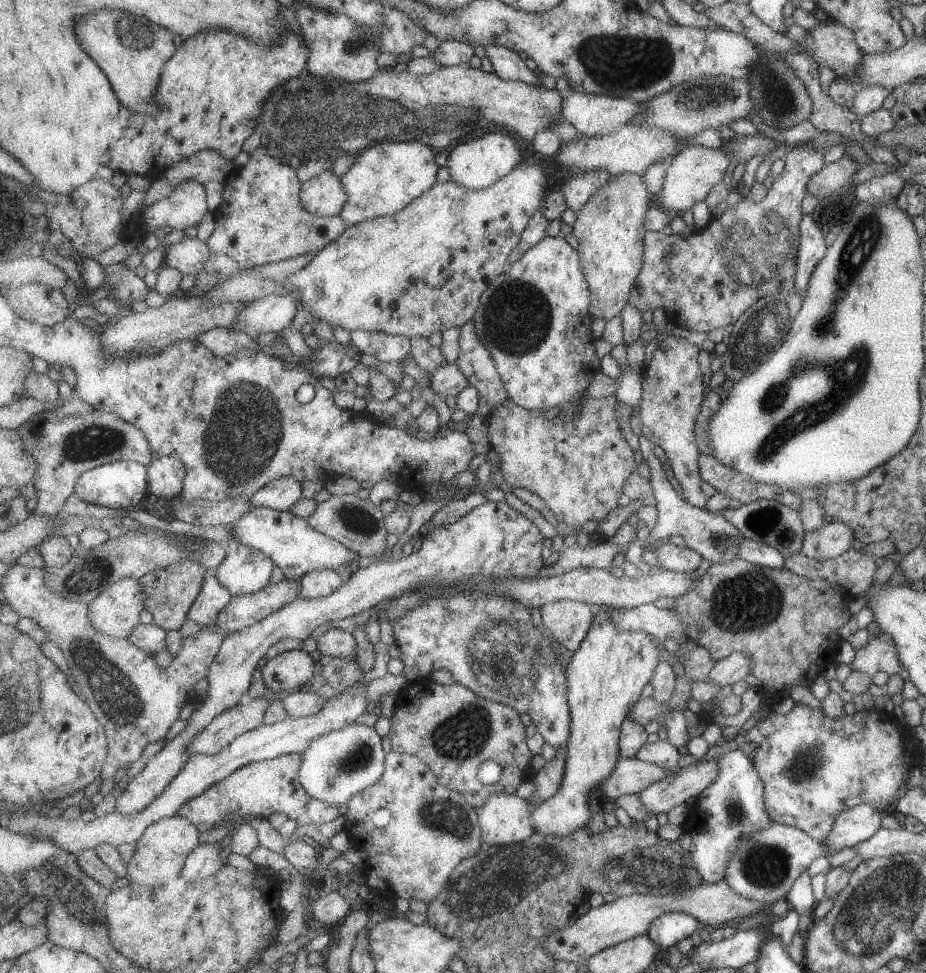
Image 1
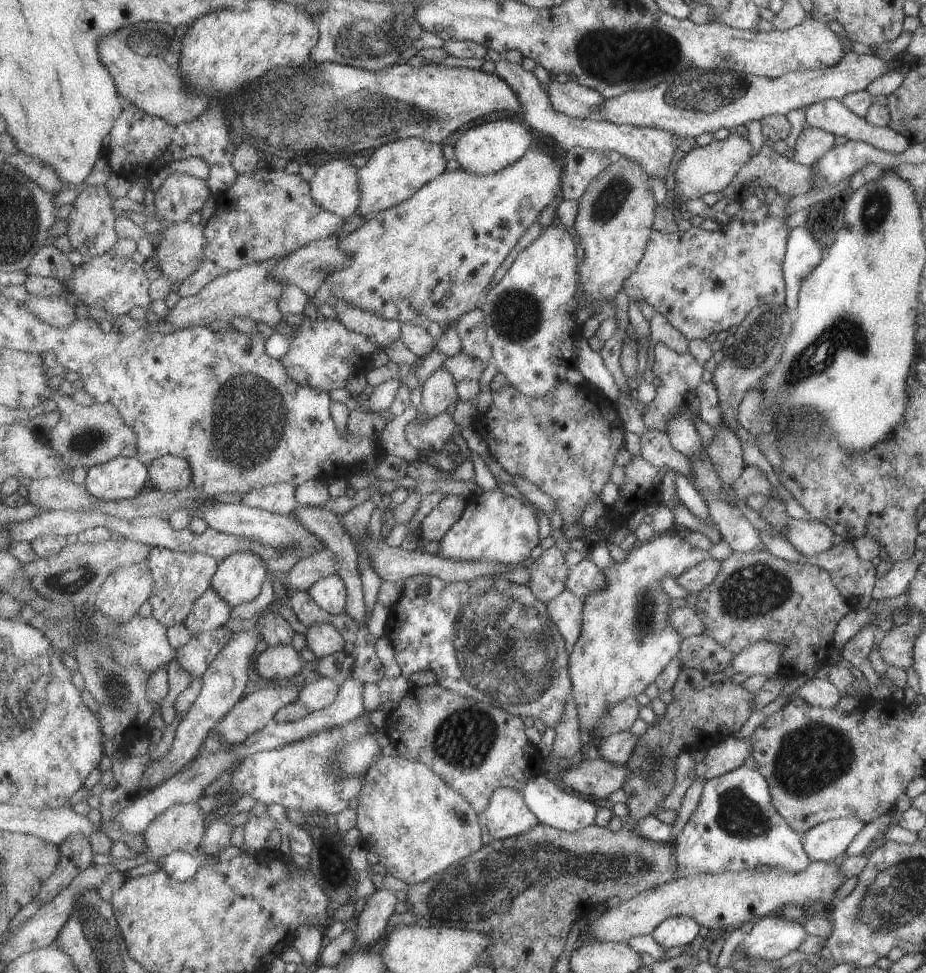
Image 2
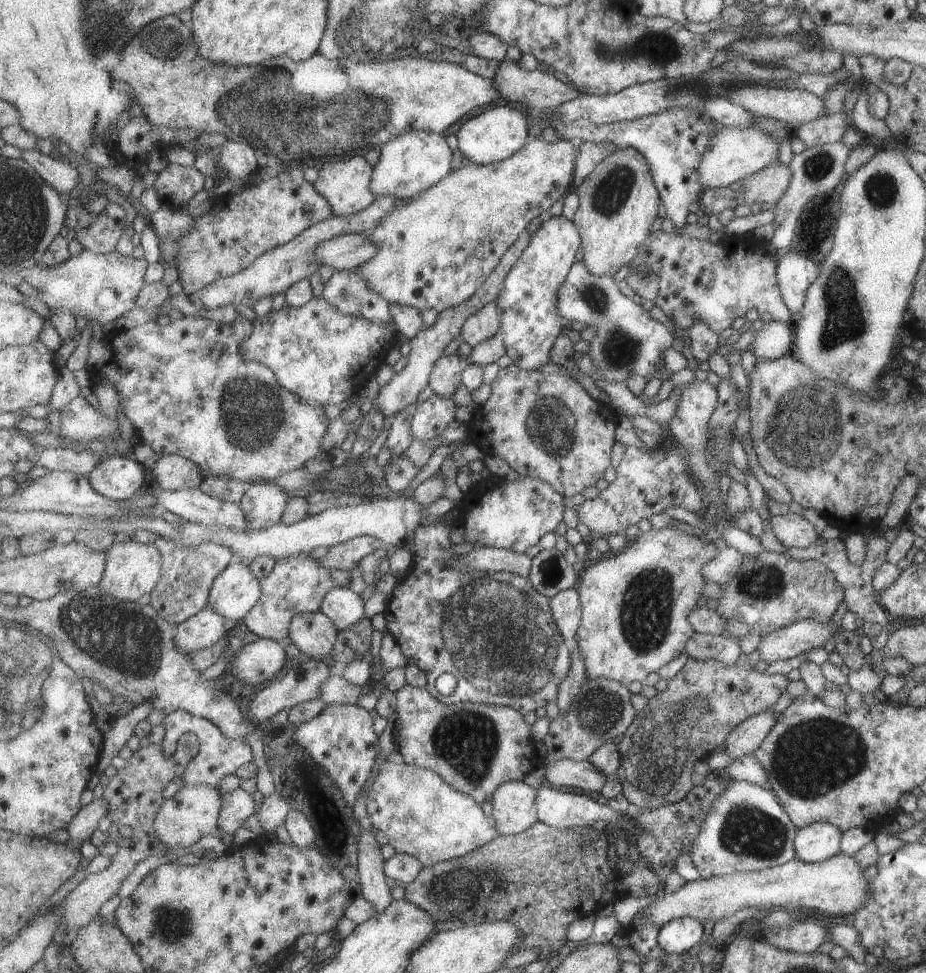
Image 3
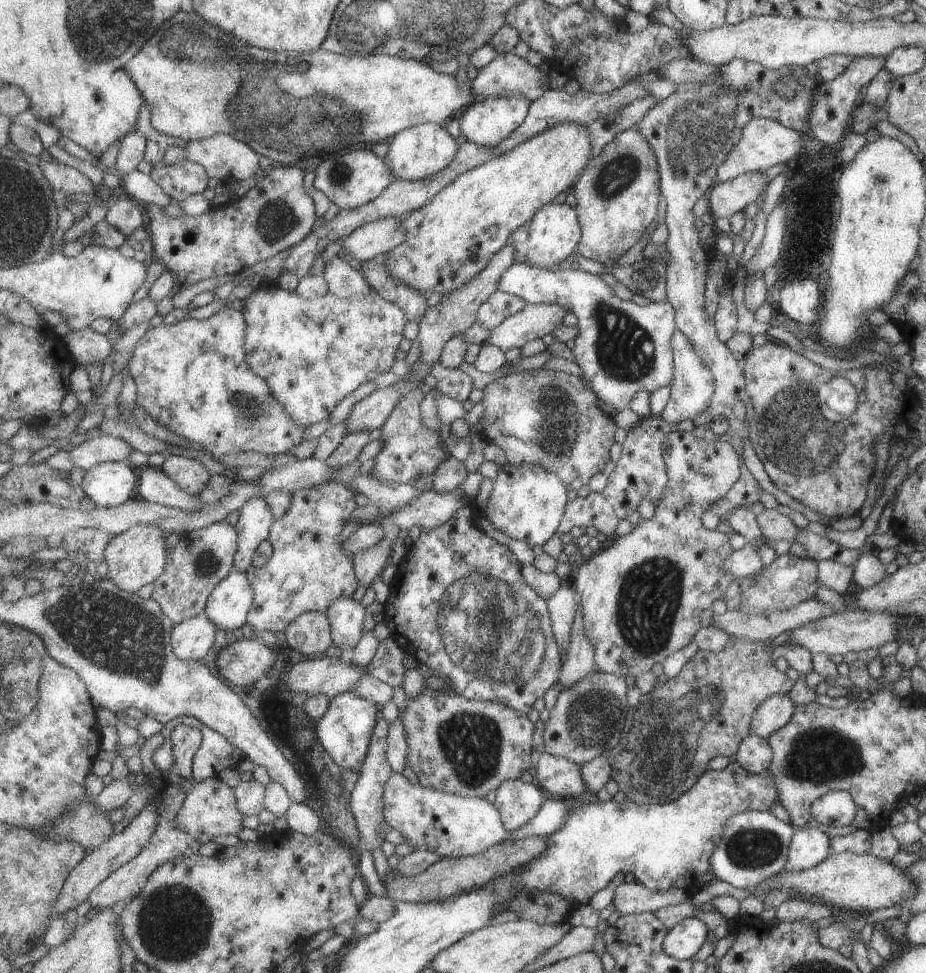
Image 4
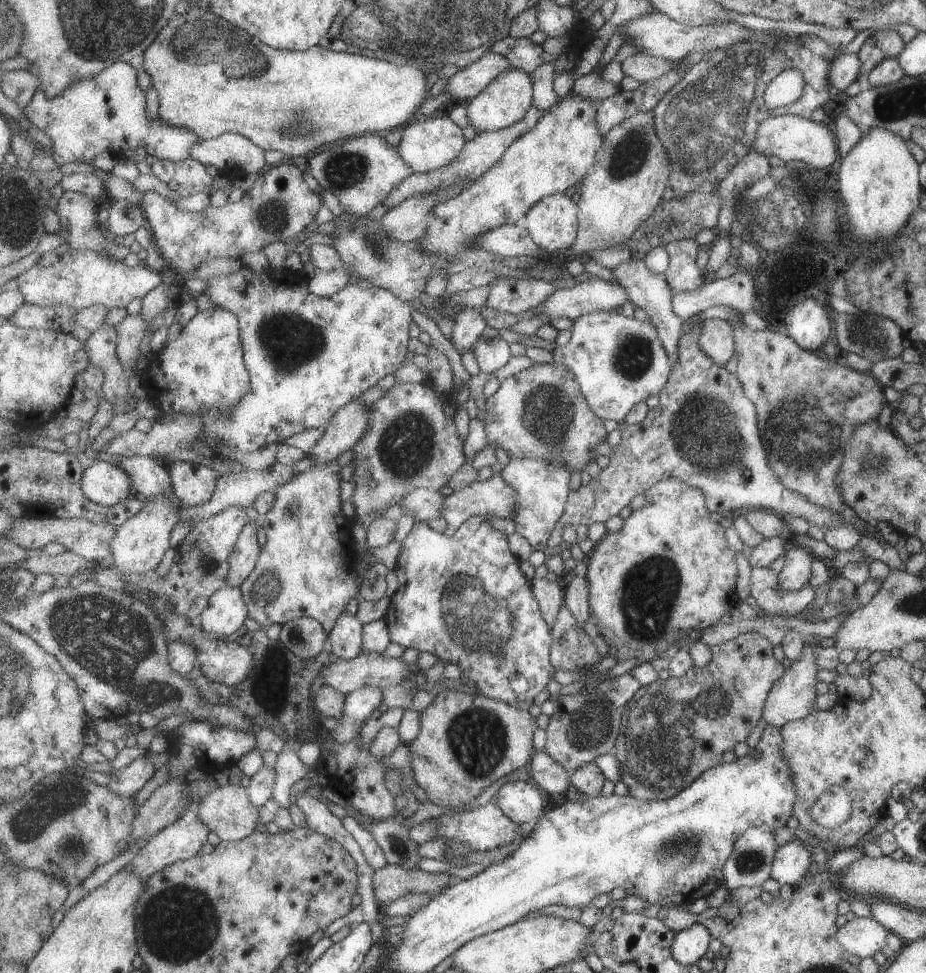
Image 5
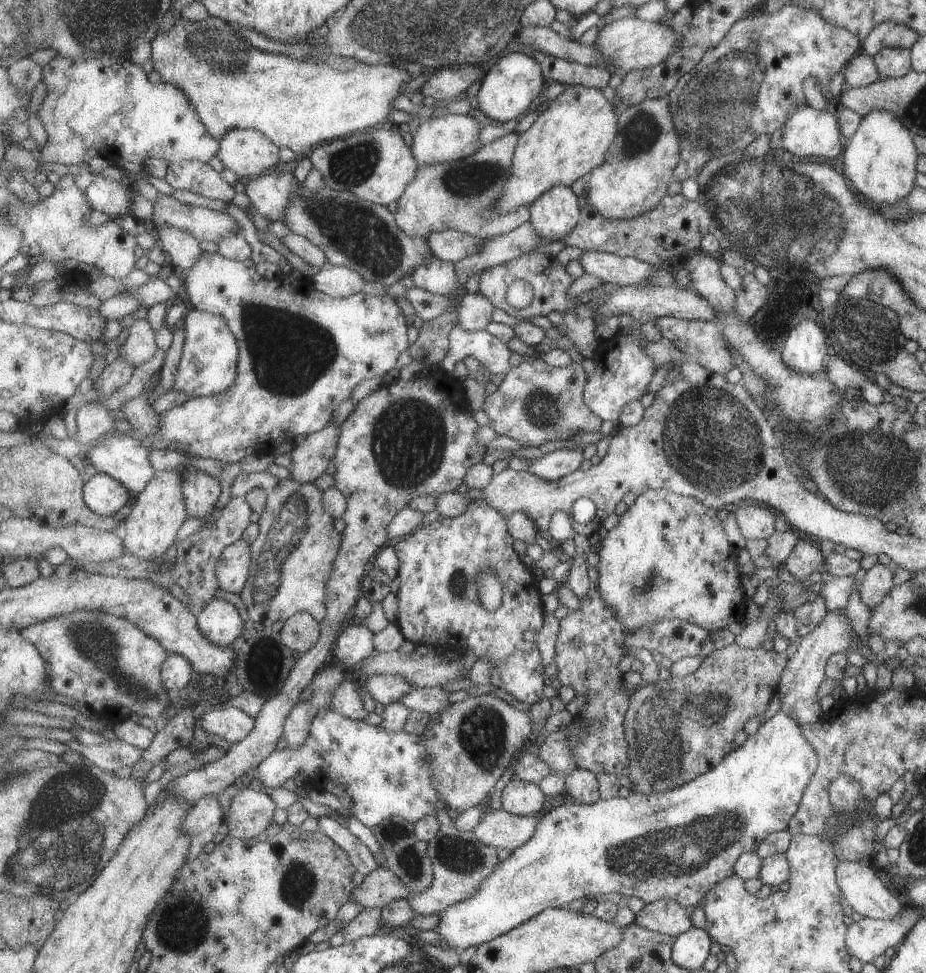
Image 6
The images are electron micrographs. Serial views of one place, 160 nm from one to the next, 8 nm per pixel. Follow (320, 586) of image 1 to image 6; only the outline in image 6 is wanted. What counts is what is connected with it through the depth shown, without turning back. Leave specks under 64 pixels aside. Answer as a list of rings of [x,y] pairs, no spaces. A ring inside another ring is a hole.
[[[347,622],[334,645],[334,655],[345,670],[354,670],[365,658],[377,650],[375,634],[363,624]]]

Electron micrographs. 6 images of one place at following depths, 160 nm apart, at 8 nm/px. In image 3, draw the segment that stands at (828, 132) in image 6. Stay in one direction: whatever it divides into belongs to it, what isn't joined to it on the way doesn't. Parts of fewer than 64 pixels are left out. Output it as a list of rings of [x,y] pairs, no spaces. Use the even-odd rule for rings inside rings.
[[[749,125],[747,128],[723,126],[714,137],[710,146],[702,155],[696,171],[703,190],[727,186],[736,180],[749,177],[777,159],[779,144],[775,137],[762,131],[759,127]]]

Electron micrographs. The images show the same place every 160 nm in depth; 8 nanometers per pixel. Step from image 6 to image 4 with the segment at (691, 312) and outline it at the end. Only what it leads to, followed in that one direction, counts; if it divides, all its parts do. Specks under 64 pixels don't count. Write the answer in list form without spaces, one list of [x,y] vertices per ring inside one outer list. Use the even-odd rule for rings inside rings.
[[[529,303],[521,312],[492,330],[486,343],[500,346],[504,351],[522,349],[529,341],[543,339],[563,324],[567,311],[566,306],[557,303]]]

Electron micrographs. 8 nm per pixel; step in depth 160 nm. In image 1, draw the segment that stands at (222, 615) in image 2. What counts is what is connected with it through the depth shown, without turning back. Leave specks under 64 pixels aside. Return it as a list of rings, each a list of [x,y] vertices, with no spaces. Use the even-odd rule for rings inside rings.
[[[210,573],[205,579],[200,596],[197,597],[192,609],[188,612],[188,619],[203,627],[216,625],[217,617],[233,597],[227,586],[224,587],[221,581],[213,573]]]

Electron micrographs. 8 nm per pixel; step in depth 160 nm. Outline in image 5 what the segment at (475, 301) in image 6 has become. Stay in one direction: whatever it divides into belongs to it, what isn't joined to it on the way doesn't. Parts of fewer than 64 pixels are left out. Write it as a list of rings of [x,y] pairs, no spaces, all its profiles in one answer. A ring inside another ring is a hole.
[[[465,307],[455,318],[452,331],[452,344],[454,348],[463,355],[465,352],[473,350],[474,345],[481,339],[481,334],[485,332],[487,322],[483,318],[483,308]]]

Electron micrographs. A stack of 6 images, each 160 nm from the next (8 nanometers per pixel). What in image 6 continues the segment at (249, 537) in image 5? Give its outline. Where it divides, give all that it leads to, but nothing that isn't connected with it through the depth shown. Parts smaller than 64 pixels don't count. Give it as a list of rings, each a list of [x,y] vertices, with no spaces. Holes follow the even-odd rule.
[[[237,540],[221,554],[217,562],[217,576],[220,588],[228,596],[240,596],[248,585],[250,571],[252,570],[253,552],[251,544],[245,540]]]

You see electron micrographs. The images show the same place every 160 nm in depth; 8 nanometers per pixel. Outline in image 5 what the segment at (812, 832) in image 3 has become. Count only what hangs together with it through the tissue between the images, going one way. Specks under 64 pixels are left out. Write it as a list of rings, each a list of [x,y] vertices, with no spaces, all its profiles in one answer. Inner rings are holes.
[[[793,839],[776,848],[770,878],[779,885],[791,885],[800,881],[811,866],[811,854],[803,842]]]

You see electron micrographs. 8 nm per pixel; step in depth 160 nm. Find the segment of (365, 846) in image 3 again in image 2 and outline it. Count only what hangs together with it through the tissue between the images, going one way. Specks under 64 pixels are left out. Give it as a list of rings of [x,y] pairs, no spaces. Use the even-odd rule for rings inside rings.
[[[377,889],[367,898],[358,916],[357,945],[373,946],[387,932],[389,918],[395,914],[397,896],[387,889]]]

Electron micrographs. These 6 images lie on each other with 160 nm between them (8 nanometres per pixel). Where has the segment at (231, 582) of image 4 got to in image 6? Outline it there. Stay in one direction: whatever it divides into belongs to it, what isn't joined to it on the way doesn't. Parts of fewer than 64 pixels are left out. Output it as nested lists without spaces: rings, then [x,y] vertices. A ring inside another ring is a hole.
[[[213,599],[197,613],[203,635],[217,646],[233,645],[244,630],[243,618],[235,604],[229,600]]]

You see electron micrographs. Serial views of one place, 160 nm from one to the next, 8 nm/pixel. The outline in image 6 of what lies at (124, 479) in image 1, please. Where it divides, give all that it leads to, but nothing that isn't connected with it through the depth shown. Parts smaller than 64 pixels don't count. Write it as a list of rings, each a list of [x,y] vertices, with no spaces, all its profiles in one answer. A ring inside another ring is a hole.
[[[99,471],[84,487],[85,502],[93,512],[103,517],[117,514],[133,497],[127,486],[107,472]]]

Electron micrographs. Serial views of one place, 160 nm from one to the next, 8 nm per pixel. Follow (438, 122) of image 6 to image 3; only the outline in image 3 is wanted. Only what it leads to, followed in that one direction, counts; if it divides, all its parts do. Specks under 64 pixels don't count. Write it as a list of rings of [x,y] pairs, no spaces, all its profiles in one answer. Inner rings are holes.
[[[412,130],[400,134],[383,146],[371,147],[381,151],[379,160],[374,166],[372,191],[378,196],[395,195],[400,199],[412,199],[419,193],[436,185],[453,171],[453,150],[447,138],[441,133],[426,130]]]

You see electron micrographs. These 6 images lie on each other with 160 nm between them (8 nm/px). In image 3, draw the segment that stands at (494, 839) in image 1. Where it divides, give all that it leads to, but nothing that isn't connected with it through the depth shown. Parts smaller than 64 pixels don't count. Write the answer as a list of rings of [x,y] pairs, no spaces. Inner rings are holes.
[[[507,781],[504,782],[492,798],[492,815],[498,832],[501,835],[516,835],[525,832],[531,828],[538,820],[537,797],[540,793],[539,788],[534,788],[525,784],[523,781]]]

